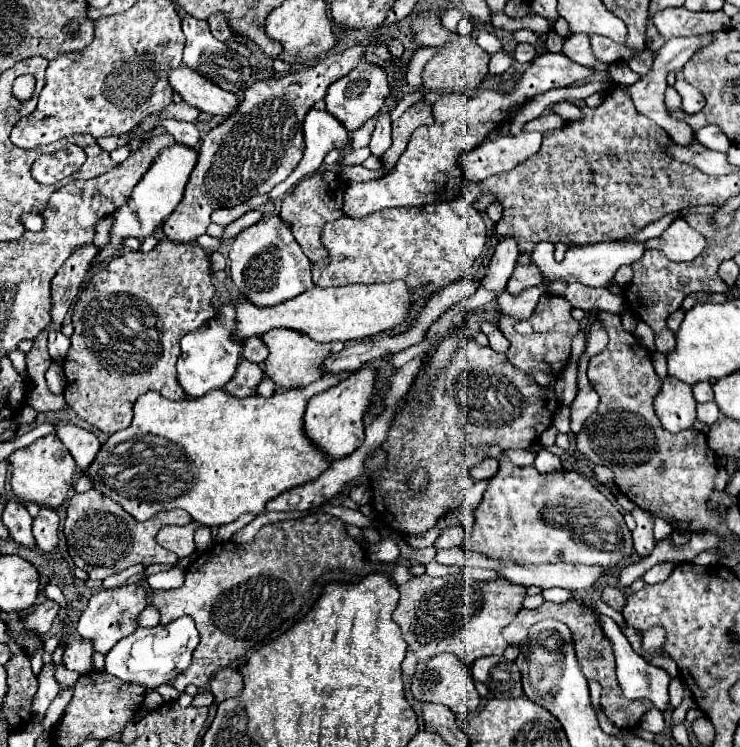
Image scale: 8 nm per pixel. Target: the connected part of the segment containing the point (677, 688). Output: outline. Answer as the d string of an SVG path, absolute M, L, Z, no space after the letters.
M674 678L672 680L672 684L670 684L670 705L673 709L680 706L680 702L682 702L682 698L684 698L684 688L682 688L682 682L678 680L678 678Z

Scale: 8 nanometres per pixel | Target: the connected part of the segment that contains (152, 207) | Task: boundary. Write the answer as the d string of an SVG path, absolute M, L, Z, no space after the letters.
M174 144L172 148L164 148L160 152L160 156L156 158L156 162L152 164L152 168L144 174L144 178L140 180L140 184L136 184L136 188L132 190L132 196L128 198L128 202L118 208L112 216L114 216L114 226L112 226L112 242L110 246L106 246L94 260L94 264L106 260L108 256L114 254L116 248L122 246L122 238L124 236L136 236L136 238L146 238L150 236L178 206L178 202L182 200L184 194L184 186L186 180L192 172L192 168L196 166L196 150L194 148L186 148L182 144Z

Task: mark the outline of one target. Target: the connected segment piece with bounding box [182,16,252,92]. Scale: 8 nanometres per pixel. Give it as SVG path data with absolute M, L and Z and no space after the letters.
M186 16L182 20L182 30L186 34L184 60L182 60L184 66L198 68L198 72L204 78L208 78L210 82L216 82L220 88L232 90L232 92L238 92L238 90L242 90L242 86L246 86L248 82L252 82L252 66L250 66L248 58L244 58L242 54L238 54L236 50L232 50L226 42L216 40L212 36L206 20L196 20L194 16Z

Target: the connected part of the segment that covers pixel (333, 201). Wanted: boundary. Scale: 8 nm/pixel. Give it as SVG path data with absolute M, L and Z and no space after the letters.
M320 170L320 172L314 172L312 176L302 178L296 186L290 188L290 192L286 192L286 198L284 198L282 210L280 210L280 218L284 222L292 224L294 238L298 240L304 254L312 262L328 258L328 250L324 248L324 244L320 244L320 228L324 228L324 224L338 220L342 216L342 202L344 202L346 186L348 184L342 182L340 174L330 172L330 170Z

